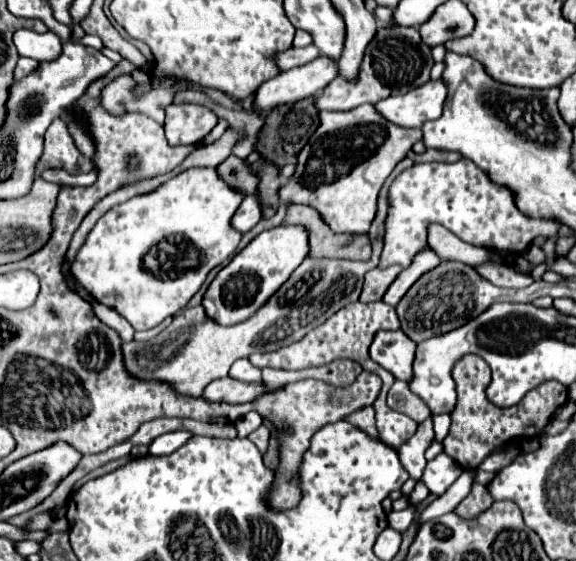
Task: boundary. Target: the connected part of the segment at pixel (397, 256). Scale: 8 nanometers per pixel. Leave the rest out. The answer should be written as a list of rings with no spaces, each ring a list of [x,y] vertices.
[[[468,159],[456,163],[416,163],[406,169],[390,187],[390,209],[384,237],[380,267],[408,267],[412,257],[426,247],[426,227],[438,221],[458,239],[478,245],[508,249],[514,253],[526,251],[536,237],[554,237],[560,223],[528,219],[514,205],[514,195],[488,179],[488,175]]]

